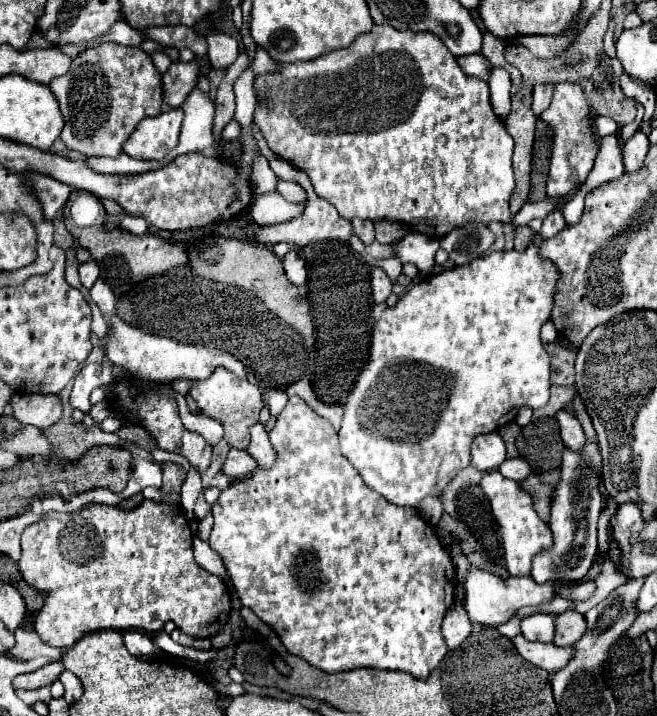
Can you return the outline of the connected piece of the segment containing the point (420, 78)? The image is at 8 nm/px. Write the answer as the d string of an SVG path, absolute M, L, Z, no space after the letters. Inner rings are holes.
M375 26L371 32L361 34L349 48L329 52L317 60L309 60L309 62L301 62L301 64L283 64L281 72L257 78L255 92L259 96L267 94L269 106L265 108L265 106L257 104L253 118L259 124L269 148L275 150L281 158L287 158L289 162L297 164L311 178L317 196L331 202L345 220L353 220L353 218L365 218L365 220L373 220L373 222L393 220L393 222L409 224L415 232L421 232L421 234L427 234L433 238L441 238L455 228L463 228L467 224L489 224L493 220L513 222L515 226L525 226L533 218L543 220L553 208L559 208L565 202L559 198L555 198L555 200L545 198L541 202L527 204L519 214L511 216L509 200L511 200L515 188L512 166L514 140L507 136L503 122L497 120L497 116L491 110L487 84L475 76L467 76L459 68L457 58L449 52L449 48L445 48L445 44L429 32L409 32L409 30L395 30L389 26ZM311 70L331 70L331 72L323 74L323 76L311 76Z

